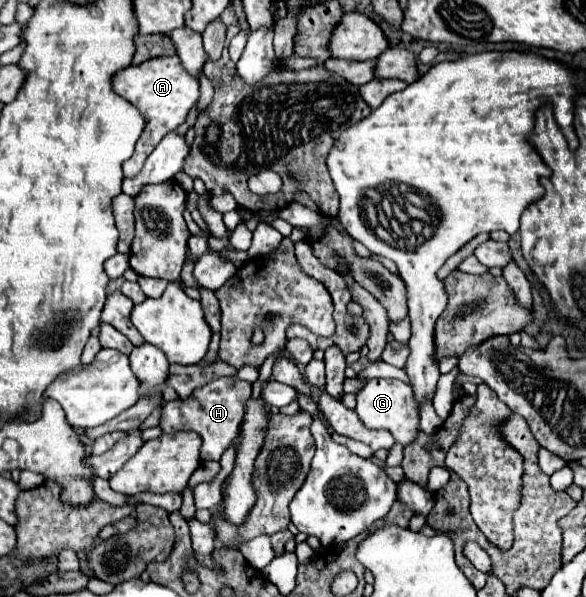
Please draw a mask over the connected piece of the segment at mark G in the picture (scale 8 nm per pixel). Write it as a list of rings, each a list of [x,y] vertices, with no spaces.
[[[369,378],[363,388],[355,394],[357,406],[355,412],[367,428],[383,428],[389,430],[397,444],[407,446],[413,442],[419,430],[419,414],[415,410],[415,398],[411,394],[411,386],[395,380],[395,378]]]

